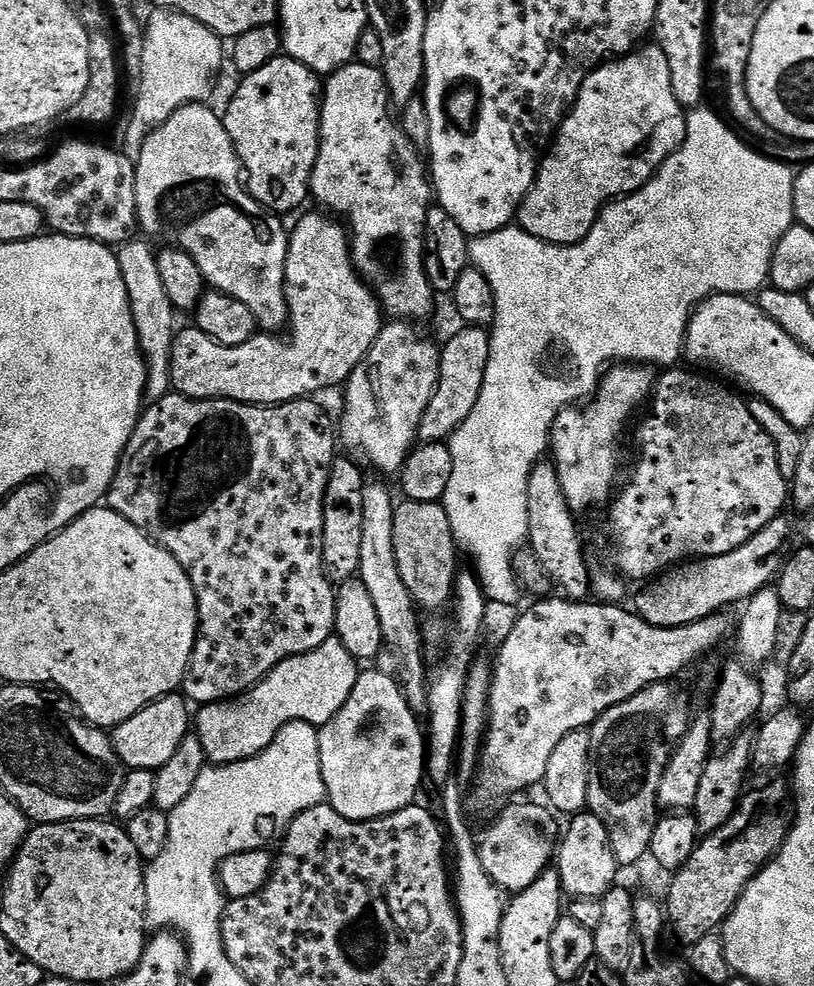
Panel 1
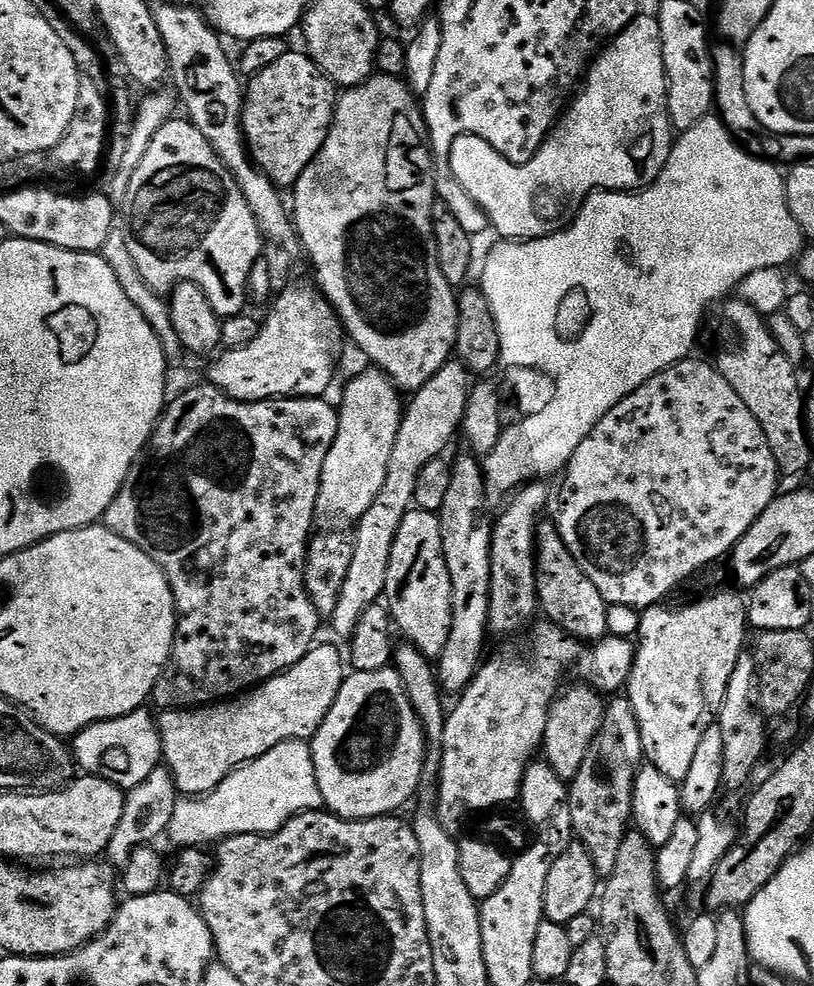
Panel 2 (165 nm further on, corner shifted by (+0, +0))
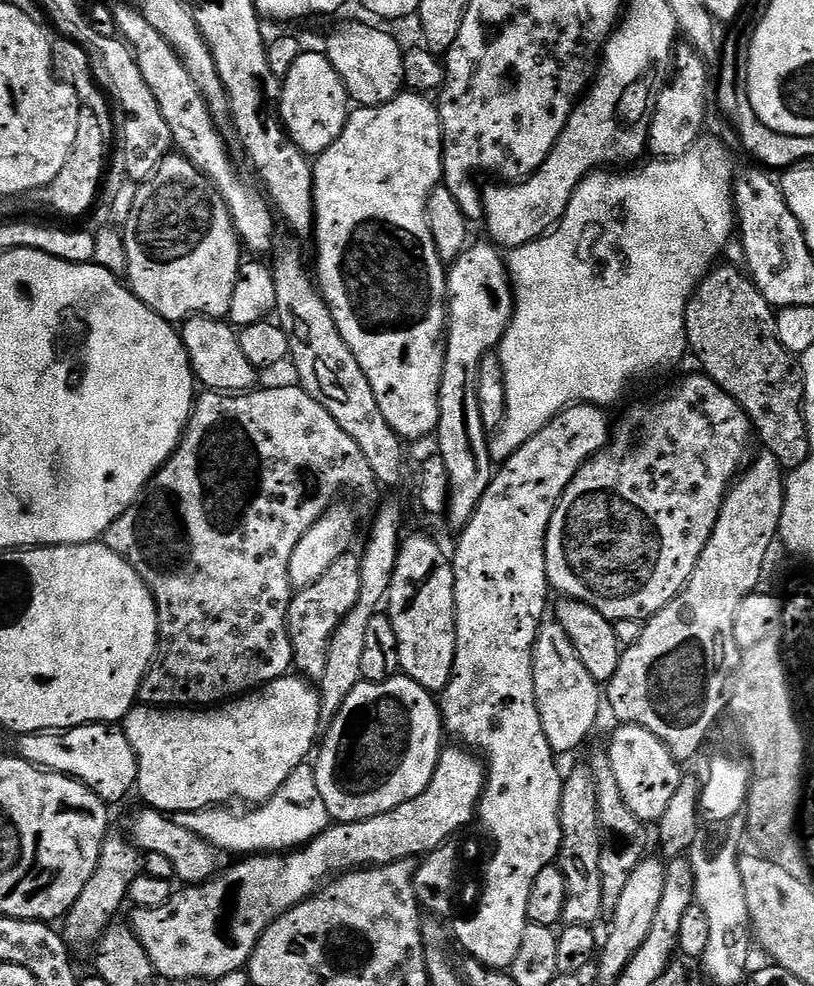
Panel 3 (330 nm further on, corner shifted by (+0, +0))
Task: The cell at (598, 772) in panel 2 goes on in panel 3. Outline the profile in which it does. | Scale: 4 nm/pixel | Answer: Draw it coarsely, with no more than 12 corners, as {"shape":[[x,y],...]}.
{"shape":[[587,767],[564,776],[563,923],[604,912],[602,833]]}

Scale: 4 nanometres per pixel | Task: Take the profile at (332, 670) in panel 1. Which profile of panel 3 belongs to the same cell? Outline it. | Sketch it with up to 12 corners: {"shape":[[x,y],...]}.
{"shape":[[285,674],[219,706],[134,706],[157,812],[266,803],[322,732]]}

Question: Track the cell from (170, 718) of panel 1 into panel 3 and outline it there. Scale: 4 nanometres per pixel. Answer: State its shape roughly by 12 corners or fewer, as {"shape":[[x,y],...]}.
{"shape":[[123,727],[19,737],[15,755],[115,806],[136,788]]}

